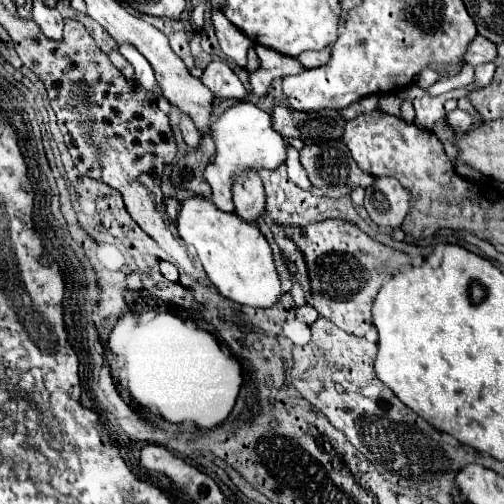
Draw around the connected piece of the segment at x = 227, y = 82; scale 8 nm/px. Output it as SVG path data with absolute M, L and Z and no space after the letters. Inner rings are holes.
M210 61L200 77L200 81L218 97L218 99L238 99L246 97L246 89L242 87L236 73L224 61Z

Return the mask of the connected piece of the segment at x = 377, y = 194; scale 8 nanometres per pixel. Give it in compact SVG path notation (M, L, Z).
M378 177L376 183L366 189L364 207L376 225L398 229L410 211L410 195L396 179Z

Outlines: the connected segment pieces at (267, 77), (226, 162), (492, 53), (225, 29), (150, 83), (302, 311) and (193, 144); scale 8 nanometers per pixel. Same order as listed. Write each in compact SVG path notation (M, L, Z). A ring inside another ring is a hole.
M256 45L256 53L260 57L260 71L250 75L250 83L258 97L268 91L268 87L274 79L286 75L298 75L304 71L302 63L296 57L282 55L270 47Z
M236 103L226 109L212 125L212 139L216 143L216 161L206 167L206 181L212 187L212 201L218 209L232 213L232 181L246 169L278 169L286 161L286 145L280 133L274 131L270 115L254 103Z
M476 35L474 41L472 41L472 45L468 45L468 51L466 51L464 61L466 61L468 65L476 67L476 65L488 63L488 61L494 61L496 55L498 55L498 53L496 53L496 45L494 45L492 41Z
M212 11L212 25L214 25L214 31L216 31L216 37L220 41L222 51L230 59L234 59L238 67L244 69L246 51L252 47L252 41L238 27L234 27L220 11Z
M128 49L128 51L126 51L126 59L132 63L132 67L134 67L134 71L136 71L136 83L140 83L146 91L154 93L156 77L154 77L154 71L152 71L150 63L146 61L146 57L140 55L136 49Z
M306 303L306 305L302 305L302 307L296 307L296 319L312 325L312 323L318 319L318 313L316 313L316 309L314 309L312 305Z
M182 115L182 121L180 121L180 131L182 131L182 135L184 135L184 141L186 141L186 145L192 149L192 151L196 151L196 149L200 149L200 133L198 133L198 129L194 127L194 123L186 117L186 115Z

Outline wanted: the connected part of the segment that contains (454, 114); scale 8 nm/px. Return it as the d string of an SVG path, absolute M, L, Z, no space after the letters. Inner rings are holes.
M454 109L454 111L446 113L446 119L448 119L448 123L450 123L452 127L462 129L462 131L466 131L468 125L472 125L472 117L462 109Z

